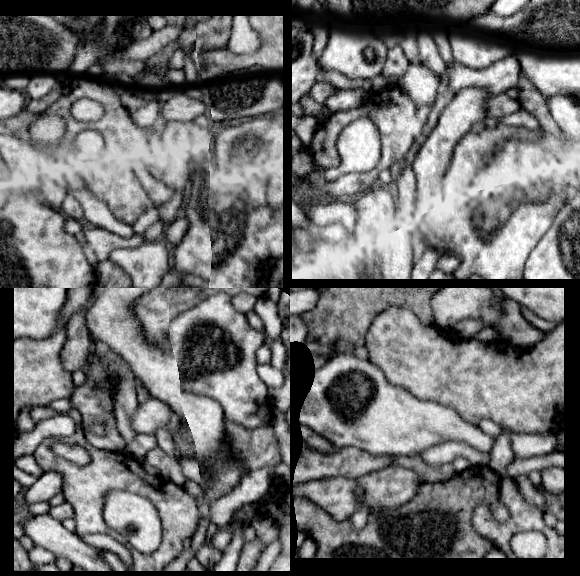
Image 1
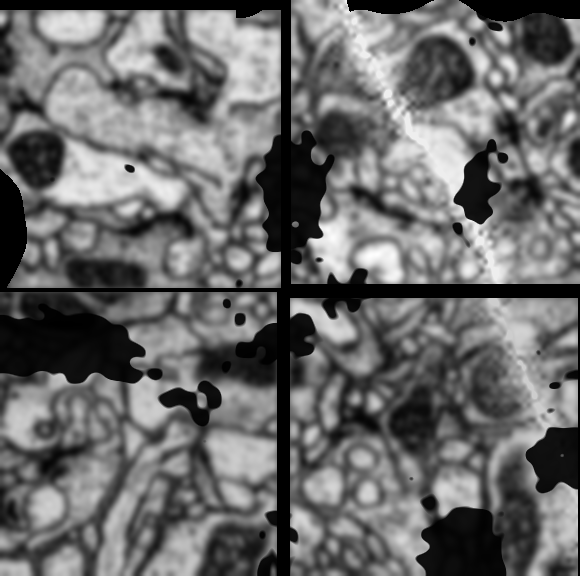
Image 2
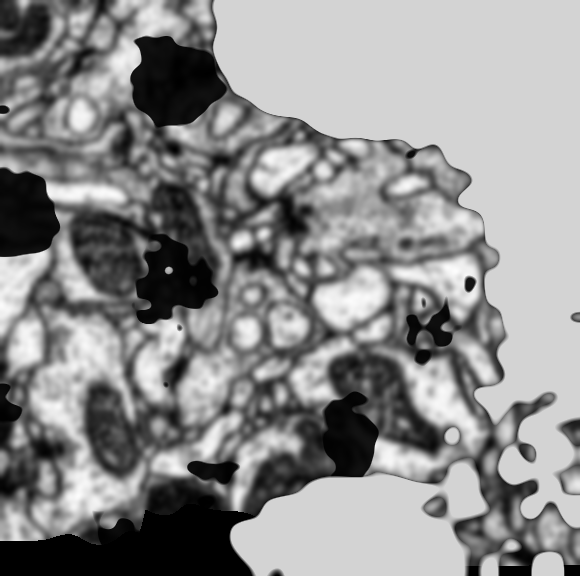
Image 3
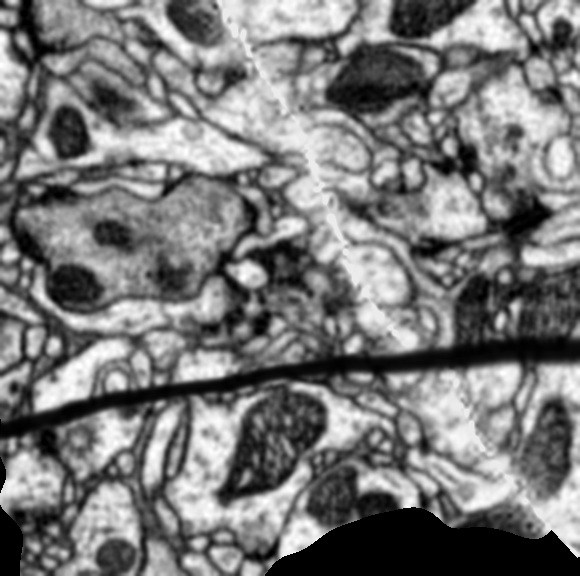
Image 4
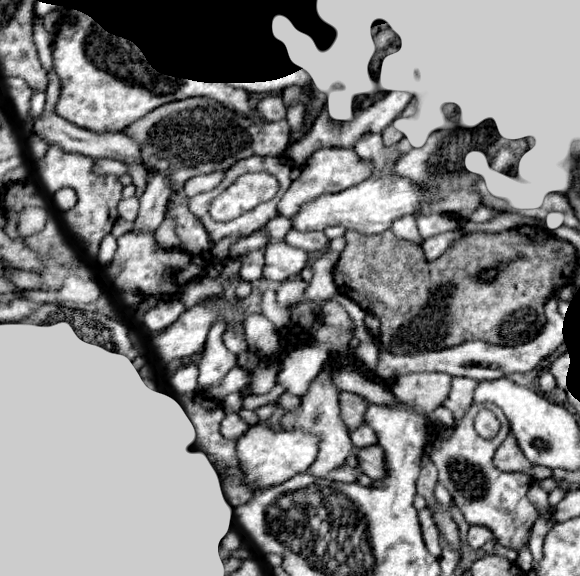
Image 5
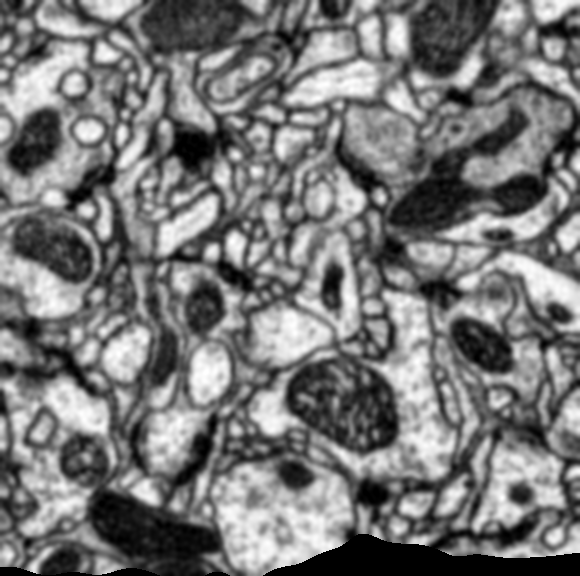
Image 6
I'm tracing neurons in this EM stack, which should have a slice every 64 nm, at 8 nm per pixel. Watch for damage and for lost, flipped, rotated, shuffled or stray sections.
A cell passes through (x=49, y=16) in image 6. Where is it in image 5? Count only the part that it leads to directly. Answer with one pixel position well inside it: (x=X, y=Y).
(x=49, y=126)

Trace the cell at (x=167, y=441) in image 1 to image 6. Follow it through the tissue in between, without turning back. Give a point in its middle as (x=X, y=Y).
(x=131, y=98)

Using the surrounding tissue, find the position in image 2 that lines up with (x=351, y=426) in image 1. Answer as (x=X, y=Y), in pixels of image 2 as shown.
(x=37, y=183)

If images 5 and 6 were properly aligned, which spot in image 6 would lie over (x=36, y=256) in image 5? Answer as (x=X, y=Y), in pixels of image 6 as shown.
(x=11, y=165)

